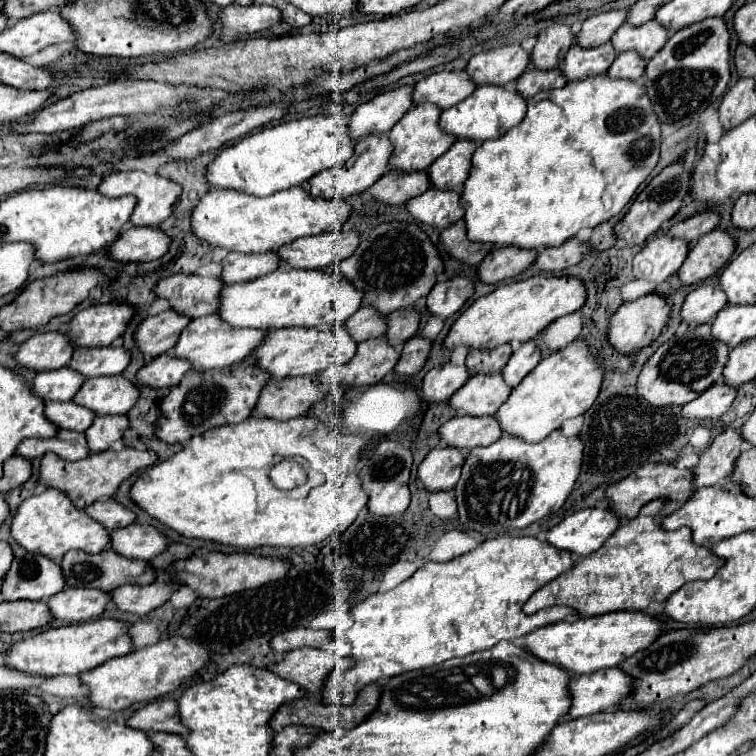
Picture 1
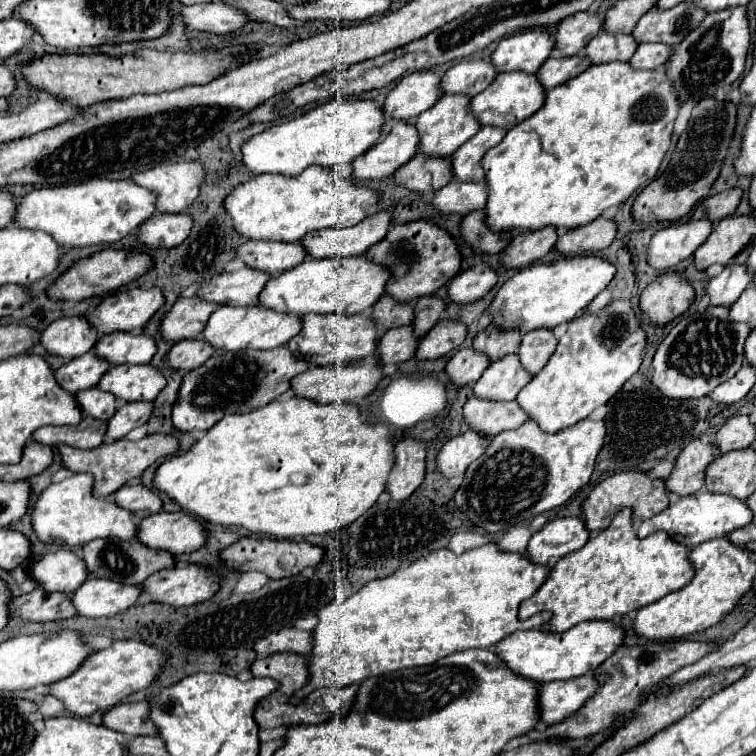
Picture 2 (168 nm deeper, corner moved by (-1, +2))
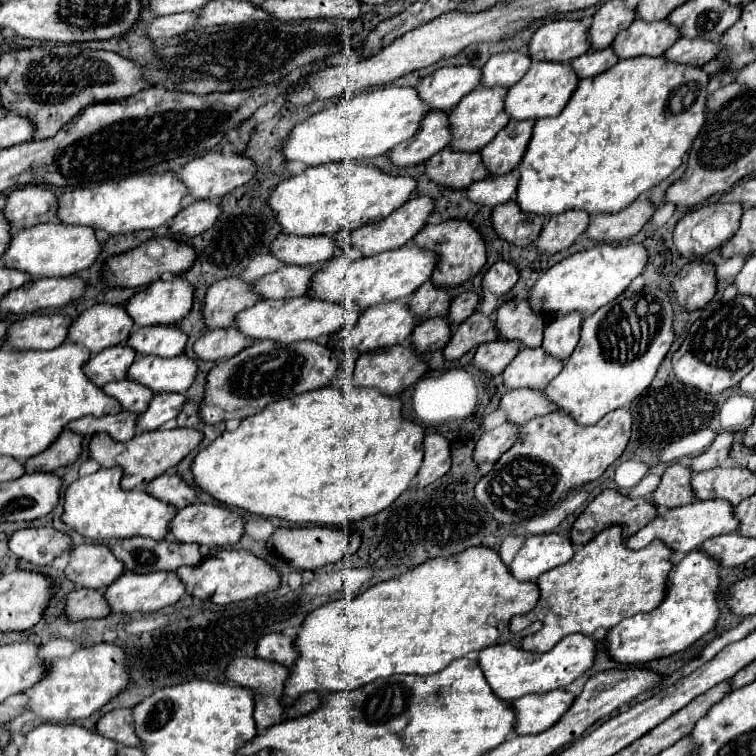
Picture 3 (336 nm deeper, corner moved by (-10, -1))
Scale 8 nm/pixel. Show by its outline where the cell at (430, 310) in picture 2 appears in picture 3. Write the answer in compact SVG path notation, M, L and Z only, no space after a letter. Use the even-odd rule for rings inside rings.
M474 291L454 297L450 313L448 313L448 321L452 323L452 327L458 327L464 319L468 319L476 311L478 303L480 303L480 293L476 293L474 297Z

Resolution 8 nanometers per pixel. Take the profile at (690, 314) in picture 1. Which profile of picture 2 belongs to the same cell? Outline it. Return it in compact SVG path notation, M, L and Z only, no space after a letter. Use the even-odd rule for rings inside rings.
M727 264L719 276L707 282L705 292L711 306L731 306L749 282L751 276L747 276L747 268L743 268L743 264Z

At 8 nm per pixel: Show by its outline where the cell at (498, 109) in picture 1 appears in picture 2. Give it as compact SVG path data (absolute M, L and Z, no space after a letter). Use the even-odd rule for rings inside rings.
M507 72L507 74L499 74L487 90L483 90L481 94L473 96L469 102L469 112L483 124L483 126L495 126L495 128L503 128L503 130L511 130L513 126L517 126L519 122L523 122L525 118L529 118L533 112L537 112L543 106L545 100L545 90L541 88L541 84L535 80L533 74L525 74L525 72Z

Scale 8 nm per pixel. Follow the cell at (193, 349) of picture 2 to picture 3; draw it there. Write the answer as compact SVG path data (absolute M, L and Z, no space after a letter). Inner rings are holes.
M236 327L212 329L194 343L194 353L204 361L222 361L234 357L250 343L254 343L254 339L242 335Z

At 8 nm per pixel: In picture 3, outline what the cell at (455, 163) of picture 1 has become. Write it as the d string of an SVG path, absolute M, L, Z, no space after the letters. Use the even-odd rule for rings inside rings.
M512 119L480 151L490 175L504 175L520 165L520 159L524 157L528 141L532 137L532 127L534 127L534 119L526 119L526 121Z

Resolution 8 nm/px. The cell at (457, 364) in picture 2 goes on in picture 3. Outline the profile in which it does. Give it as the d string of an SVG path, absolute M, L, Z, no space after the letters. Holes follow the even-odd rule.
M496 339L490 343L484 343L478 347L474 355L474 365L484 373L484 375L498 375L506 369L506 365L516 357L516 353L522 349L520 341L506 341L506 339Z

